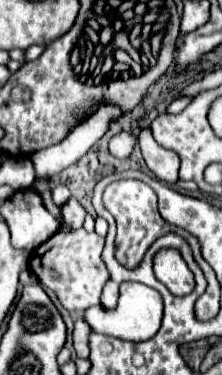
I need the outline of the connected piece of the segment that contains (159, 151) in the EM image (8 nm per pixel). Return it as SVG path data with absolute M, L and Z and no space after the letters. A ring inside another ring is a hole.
M142 128L140 132L140 148L146 160L146 166L164 182L174 184L178 180L178 156L172 150L166 150L156 144L152 132Z

